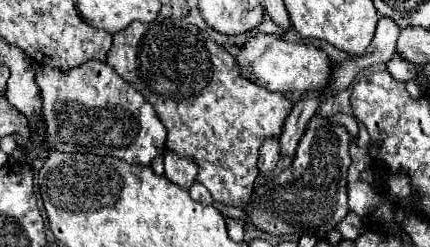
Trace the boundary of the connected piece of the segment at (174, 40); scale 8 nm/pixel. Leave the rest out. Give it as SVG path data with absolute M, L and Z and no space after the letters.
M159 17L153 23L133 21L129 27L113 35L113 45L105 63L111 65L121 79L135 87L153 105L167 129L167 149L195 161L199 167L197 183L203 183L217 203L243 207L251 201L259 149L267 139L281 137L283 125L293 109L291 99L283 93L263 91L263 87L247 83L247 79L239 75L233 55L229 55L215 41L201 37L201 31L185 19Z

